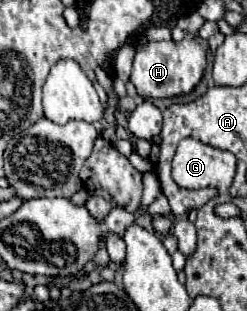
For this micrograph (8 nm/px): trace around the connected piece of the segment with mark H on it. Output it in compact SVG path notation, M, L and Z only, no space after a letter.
M185 36L179 44L169 42L149 42L145 48L137 50L133 60L131 82L141 98L171 98L179 94L189 94L201 80L205 70L205 50L191 36Z

